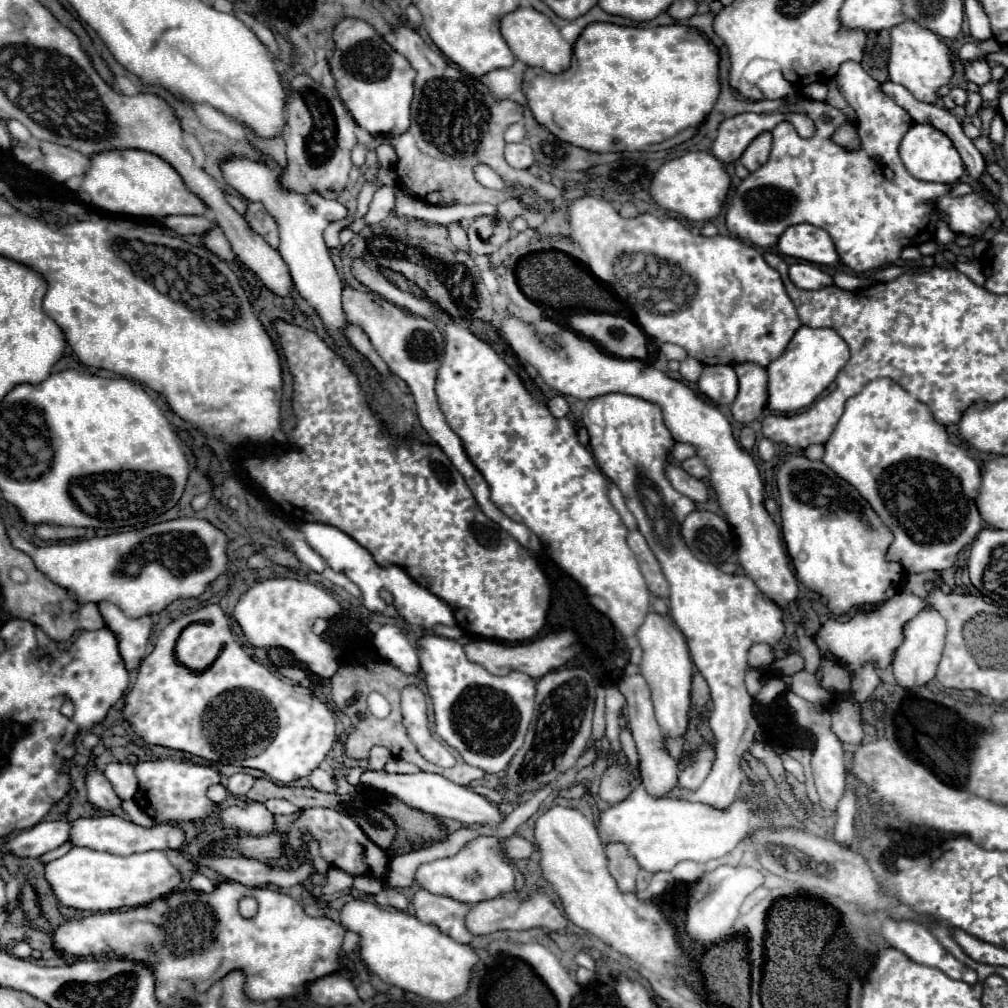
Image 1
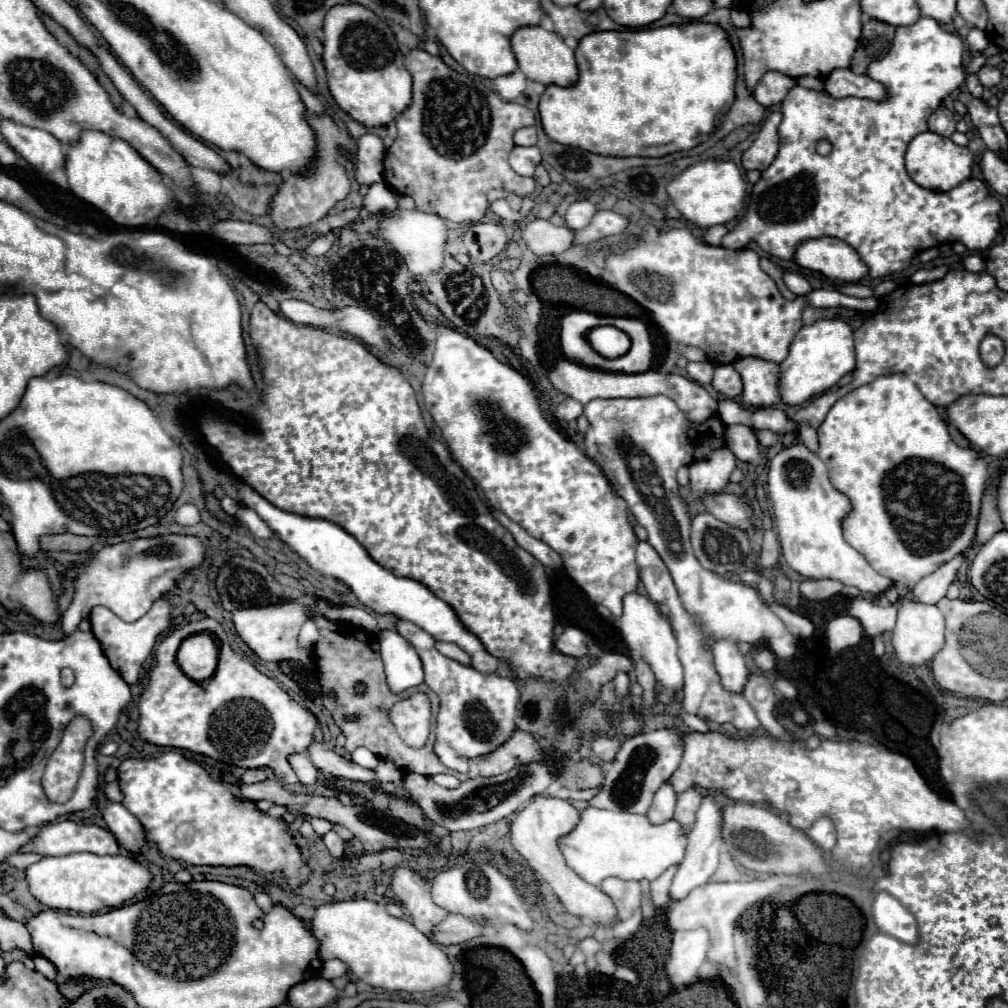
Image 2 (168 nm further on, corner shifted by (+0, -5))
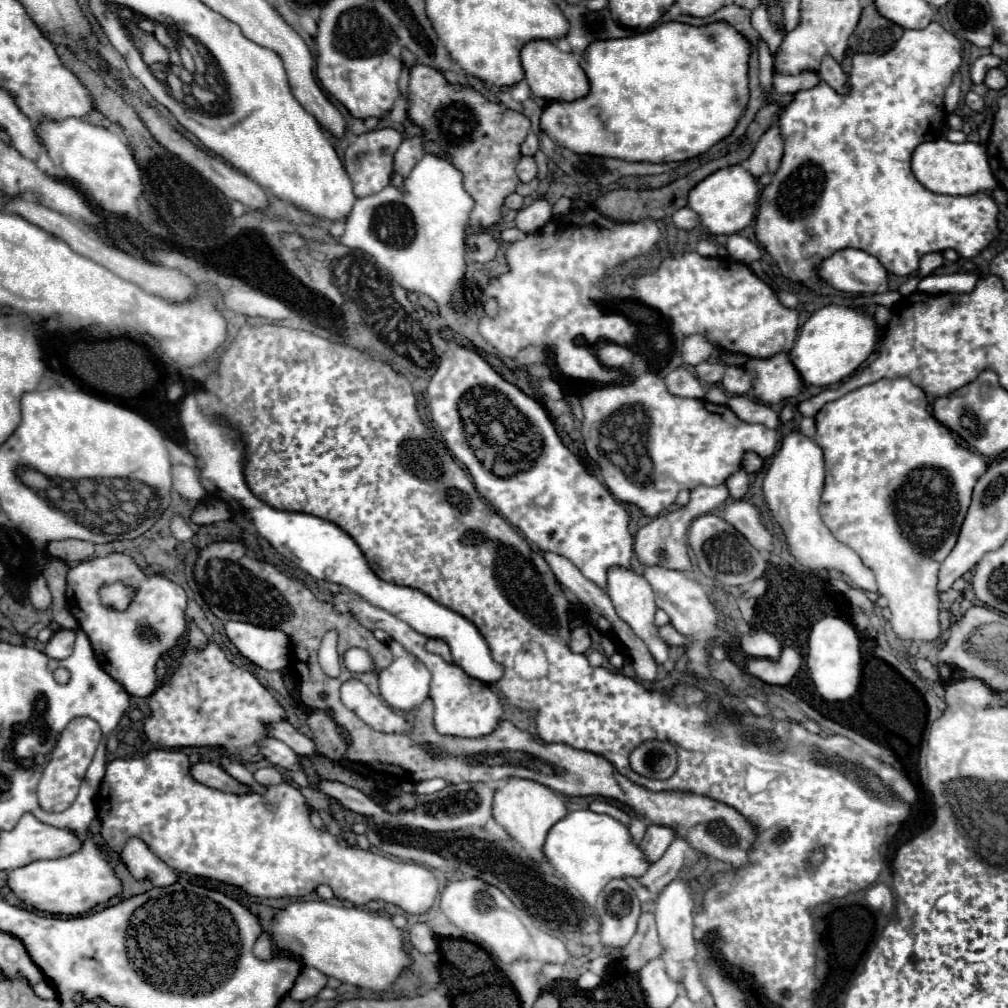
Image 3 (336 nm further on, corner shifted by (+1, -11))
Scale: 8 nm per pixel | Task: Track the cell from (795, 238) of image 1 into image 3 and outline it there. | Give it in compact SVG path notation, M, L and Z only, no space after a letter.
M855 248L835 252L823 260L819 276L841 292L883 292L889 284L885 266L871 254Z

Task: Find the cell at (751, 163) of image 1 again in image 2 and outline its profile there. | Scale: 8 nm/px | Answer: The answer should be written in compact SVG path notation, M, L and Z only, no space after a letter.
M773 111L762 130L758 132L754 144L742 154L742 166L746 170L766 170L770 166L770 162L774 160L774 156L778 154L778 124L782 120L780 111Z

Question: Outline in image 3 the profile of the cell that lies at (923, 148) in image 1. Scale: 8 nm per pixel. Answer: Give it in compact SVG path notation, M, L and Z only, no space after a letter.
M945 138L923 142L913 154L913 174L915 178L931 192L951 194L951 196L969 196L975 192L993 192L997 180L991 174L987 152L983 144L975 142L949 142Z

